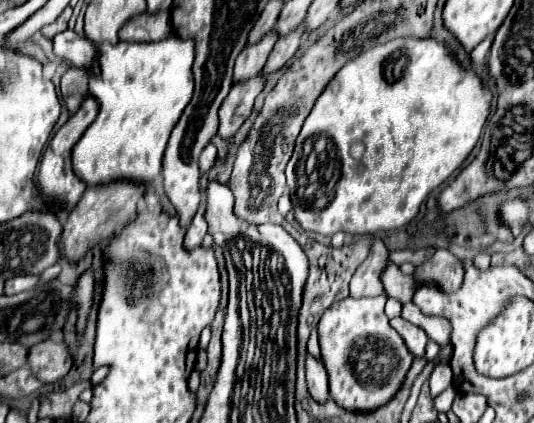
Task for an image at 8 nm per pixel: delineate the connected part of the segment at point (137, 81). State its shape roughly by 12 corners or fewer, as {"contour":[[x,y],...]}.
{"contour":[[194,42],[100,46],[86,186],[152,184],[194,90]]}

